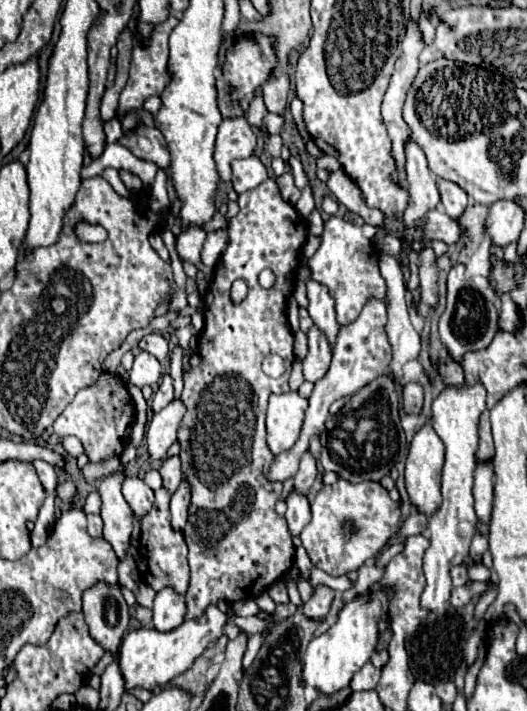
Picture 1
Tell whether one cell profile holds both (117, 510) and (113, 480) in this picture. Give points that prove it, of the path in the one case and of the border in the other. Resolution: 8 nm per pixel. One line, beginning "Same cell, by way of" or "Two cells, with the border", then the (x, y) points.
Same cell, by way of (110, 505)

